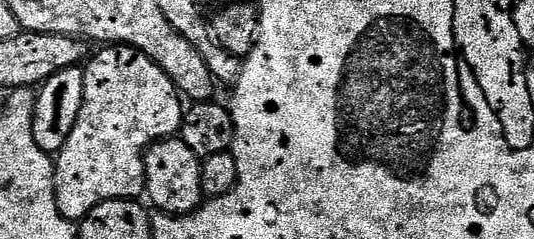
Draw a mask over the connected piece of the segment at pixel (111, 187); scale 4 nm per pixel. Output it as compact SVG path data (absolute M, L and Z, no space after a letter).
M102 46L97 50L99 52L89 57L84 68L84 102L80 106L80 118L76 118L68 142L64 142L54 160L56 206L60 206L64 218L71 222L81 222L96 206L109 200L138 200L146 190L146 151L158 140L177 137L184 115L184 100L178 89L168 74L143 52L125 46Z

